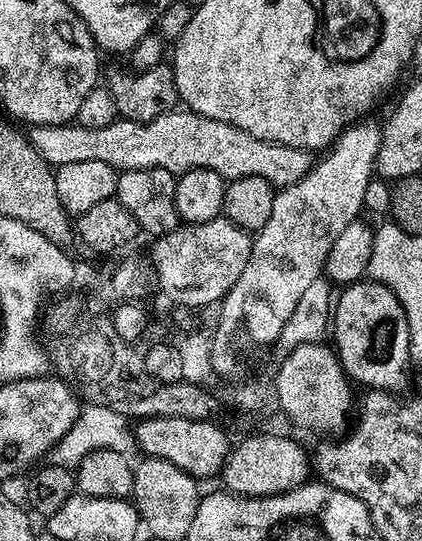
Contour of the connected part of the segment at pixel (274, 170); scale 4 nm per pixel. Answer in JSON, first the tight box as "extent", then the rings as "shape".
{"extent":[27,111,314,191],"shape":[[[170,111],[150,121],[118,119],[107,127],[83,127],[76,123],[34,125],[27,136],[35,151],[51,167],[79,163],[82,159],[99,159],[99,163],[107,163],[118,171],[163,167],[180,175],[188,169],[210,169],[226,182],[240,177],[267,179],[277,191],[298,183],[314,165],[312,152],[255,139],[255,135],[247,135],[247,131],[219,119],[192,111],[181,112]]]}

